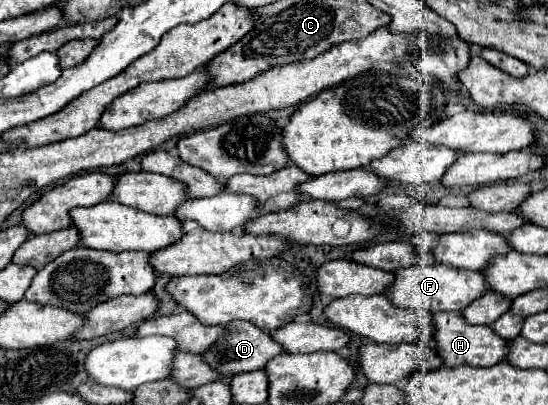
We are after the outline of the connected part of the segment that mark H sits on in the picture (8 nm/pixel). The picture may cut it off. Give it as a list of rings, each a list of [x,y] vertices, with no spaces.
[[[432,312],[432,348],[450,368],[454,366],[492,366],[504,360],[508,340],[492,334],[490,326],[472,326],[464,322],[462,312]]]

